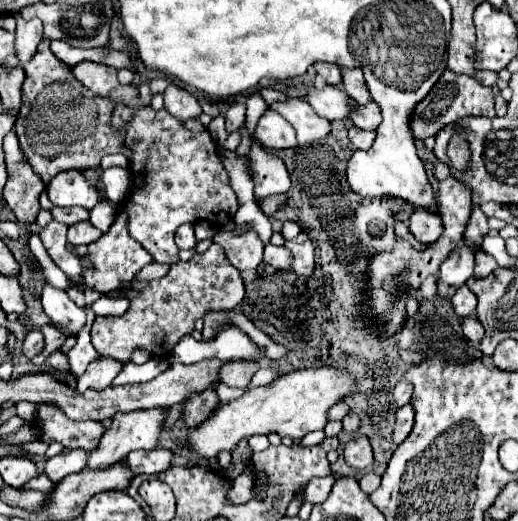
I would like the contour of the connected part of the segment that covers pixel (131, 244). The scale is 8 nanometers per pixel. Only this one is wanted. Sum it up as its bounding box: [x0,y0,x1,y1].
[68,206,152,294]

